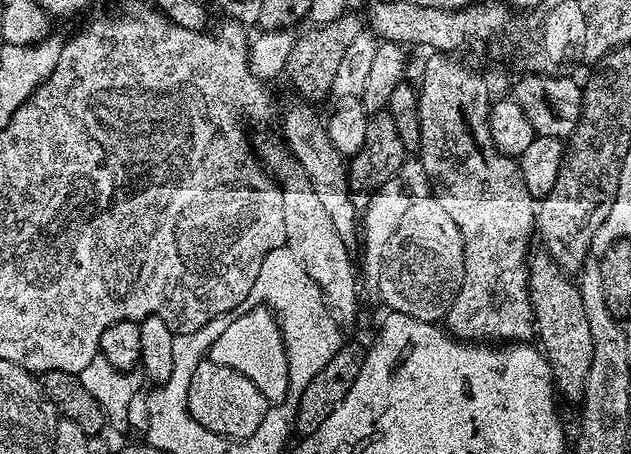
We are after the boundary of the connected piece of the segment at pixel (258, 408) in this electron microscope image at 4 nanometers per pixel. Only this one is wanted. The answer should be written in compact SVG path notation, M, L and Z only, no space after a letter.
M210 361L196 367L192 383L188 387L190 396L189 411L202 428L218 433L220 436L242 438L252 435L264 419L268 402L251 379L232 367L222 366Z

